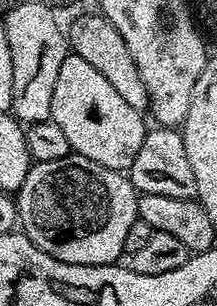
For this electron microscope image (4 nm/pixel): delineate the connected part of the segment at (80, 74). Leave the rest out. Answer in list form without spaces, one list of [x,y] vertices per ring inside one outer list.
[[[72,52],[66,53],[55,80],[55,96],[51,96],[51,121],[59,124],[67,136],[72,153],[95,160],[95,164],[103,164],[103,168],[128,171],[147,133],[147,125],[141,118],[144,118],[142,111],[126,104],[87,60]]]

